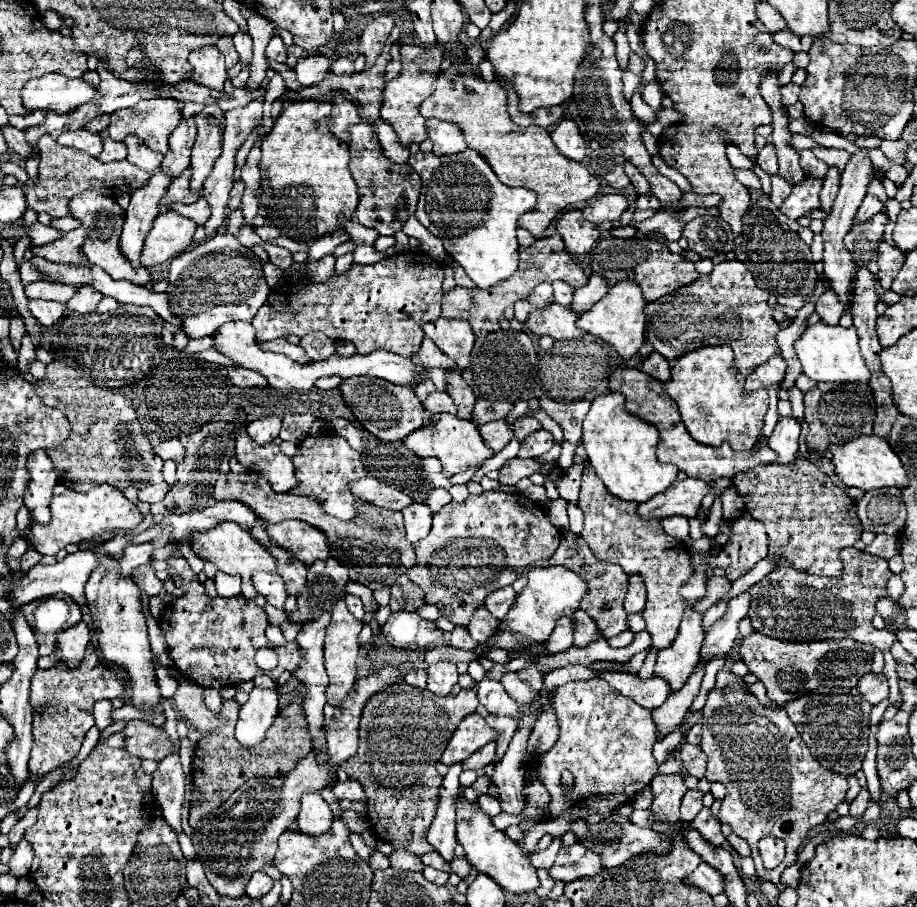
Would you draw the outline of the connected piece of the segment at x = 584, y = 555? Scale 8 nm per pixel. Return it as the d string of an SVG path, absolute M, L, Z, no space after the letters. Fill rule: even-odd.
M567 532L553 556L553 564L563 564L565 568L579 574L588 583L588 592L581 600L581 610L585 610L597 624L597 630L603 634L603 638L617 636L627 630L627 614L623 608L623 598L629 586L629 576L623 572L623 568L613 564L603 564L597 560L587 543L581 536ZM581 546L581 548L575 548Z

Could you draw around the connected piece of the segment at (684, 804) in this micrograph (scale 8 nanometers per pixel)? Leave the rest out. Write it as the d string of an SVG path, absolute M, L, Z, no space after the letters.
M687 790L683 800L681 800L681 816L683 816L683 822L691 822L699 810L703 808L703 792L701 790Z

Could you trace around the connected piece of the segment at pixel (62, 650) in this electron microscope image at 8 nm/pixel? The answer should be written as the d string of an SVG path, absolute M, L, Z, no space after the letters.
M79 622L79 624L67 628L55 640L57 660L63 664L65 664L65 660L69 660L69 662L83 660L89 640L91 640L91 632L89 632L89 626L85 622Z

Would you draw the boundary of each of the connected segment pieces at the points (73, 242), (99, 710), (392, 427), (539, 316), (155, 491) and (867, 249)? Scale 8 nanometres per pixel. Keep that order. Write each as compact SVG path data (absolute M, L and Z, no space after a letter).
M75 228L71 232L63 232L57 240L43 244L43 246L33 246L31 252L35 256L41 256L49 262L63 262L63 264L83 264L83 252L79 252L79 244L83 244L87 236L87 228Z
M101 700L101 702L97 702L95 704L95 718L97 718L97 726L103 726L105 724L105 720L107 720L107 726L111 726L113 724L113 718L111 718L111 712L113 712L113 706L111 706L111 702L107 700Z
M351 376L341 380L339 390L345 404L351 408L353 416L361 422L361 426L367 432L371 432L379 440L385 442L403 440L403 436L411 434L415 428L421 428L425 424L423 404L409 386L397 386L375 376Z
M551 304L543 310L531 310L529 318L525 320L525 328L537 336L551 336L553 340L573 340L583 334L577 328L577 314L569 310L569 306Z
M161 482L161 484L157 484L157 488L155 488L155 486L141 488L141 490L139 490L139 500L141 500L141 502L149 502L149 504L161 502L167 492L169 492L169 484L167 484L167 482Z
M885 212L875 214L867 222L851 226L845 236L845 246L853 254L857 266L865 266L871 272L877 272L877 254L879 254L879 240L883 238L885 224L889 216Z

